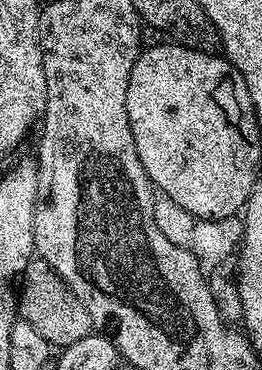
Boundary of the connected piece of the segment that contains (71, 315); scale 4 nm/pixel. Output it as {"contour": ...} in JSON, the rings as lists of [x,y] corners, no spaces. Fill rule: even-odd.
{"contour":[[[38,256],[32,257],[21,275],[21,285],[17,290],[17,314],[22,321],[33,324],[37,333],[45,336],[45,340],[53,348],[66,348],[77,344],[77,340],[81,340],[93,330],[85,304],[77,300],[65,280],[57,276],[53,268],[49,268],[44,258]]]}

